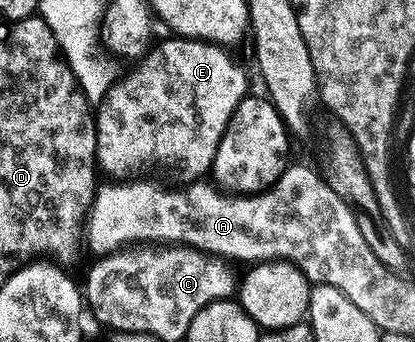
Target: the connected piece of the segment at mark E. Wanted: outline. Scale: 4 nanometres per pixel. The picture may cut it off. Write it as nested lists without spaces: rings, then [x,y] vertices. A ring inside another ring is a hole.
[[[166,36],[162,43],[151,45],[145,55],[137,59],[134,70],[134,80],[130,76],[124,77],[109,87],[106,95],[97,103],[96,117],[94,118],[94,135],[96,136],[96,162],[99,167],[102,166],[107,170],[107,175],[124,176],[128,170],[138,170],[145,162],[150,162],[154,157],[167,158],[170,162],[179,162],[180,165],[186,166],[186,170],[190,176],[198,176],[201,170],[209,171],[214,164],[216,156],[216,148],[220,144],[220,140],[224,136],[224,128],[228,124],[228,120],[232,116],[232,112],[240,104],[242,98],[248,94],[248,74],[245,69],[242,70],[236,63],[230,59],[231,51],[221,46],[215,46],[212,42],[199,42],[197,38],[180,38],[177,36]]]

